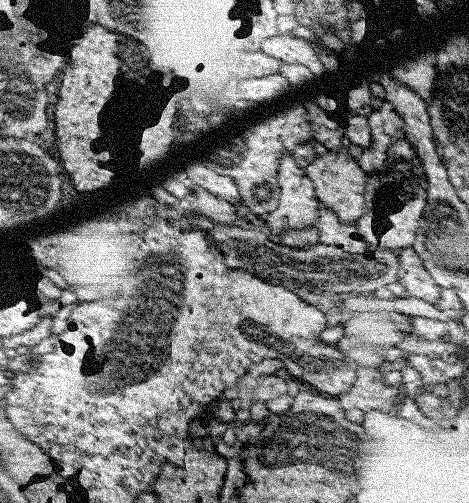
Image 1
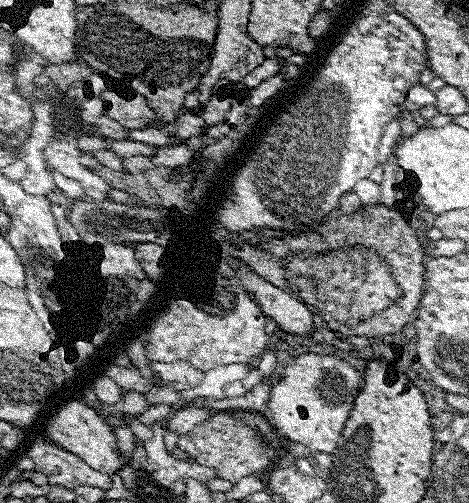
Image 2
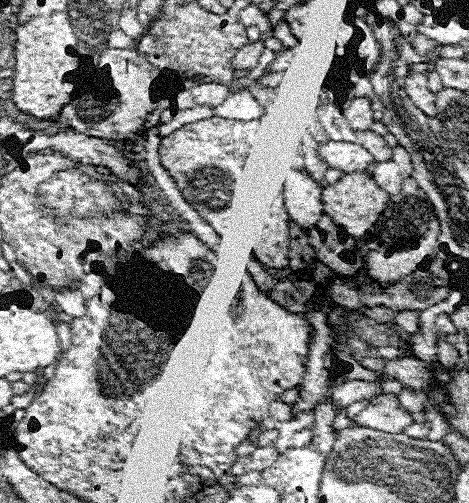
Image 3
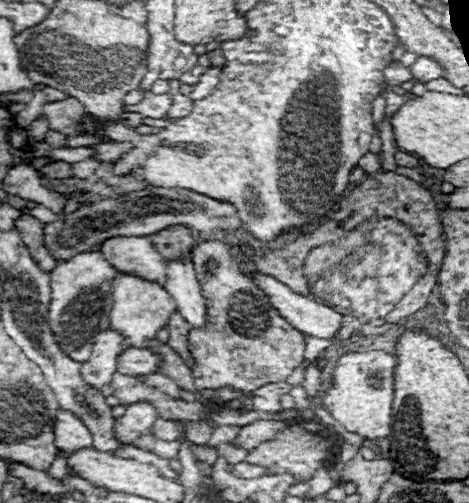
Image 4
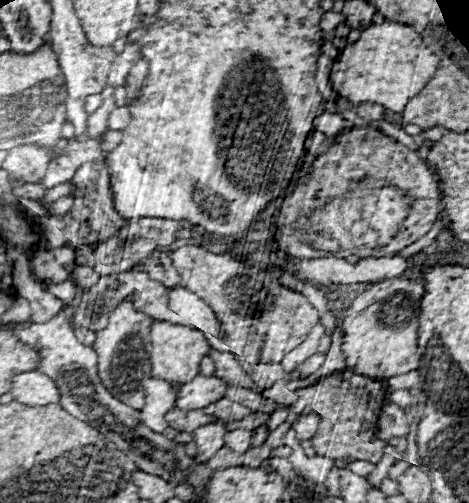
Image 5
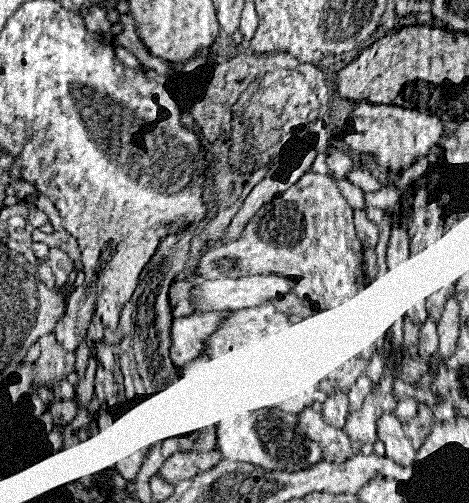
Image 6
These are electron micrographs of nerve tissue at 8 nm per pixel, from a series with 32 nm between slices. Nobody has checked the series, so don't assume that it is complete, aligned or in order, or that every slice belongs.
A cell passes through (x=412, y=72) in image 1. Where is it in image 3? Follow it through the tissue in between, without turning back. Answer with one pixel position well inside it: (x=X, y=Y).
(x=417, y=88)

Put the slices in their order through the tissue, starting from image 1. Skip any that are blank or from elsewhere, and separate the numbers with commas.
1, 6, 4, 2, 5, 3

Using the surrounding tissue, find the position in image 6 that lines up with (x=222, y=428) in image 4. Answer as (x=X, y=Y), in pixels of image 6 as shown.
(x=405, y=342)

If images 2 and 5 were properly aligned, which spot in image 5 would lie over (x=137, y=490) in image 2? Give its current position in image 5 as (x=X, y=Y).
(x=300, y=502)

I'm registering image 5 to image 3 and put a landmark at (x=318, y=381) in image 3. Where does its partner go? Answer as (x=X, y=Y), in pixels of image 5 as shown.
(x=97, y=162)

